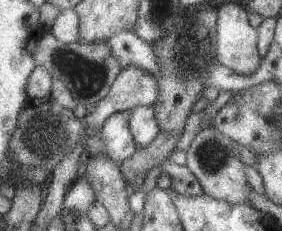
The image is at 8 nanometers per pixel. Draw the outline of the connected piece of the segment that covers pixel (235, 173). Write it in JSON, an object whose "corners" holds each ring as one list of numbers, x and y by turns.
{"corners":[[210,124,210,126,202,128,185,152,186,166,194,173,206,195,219,201,226,201,231,205,252,205,250,192,253,188,246,179,246,165,237,155,235,145,234,140,224,136]]}

